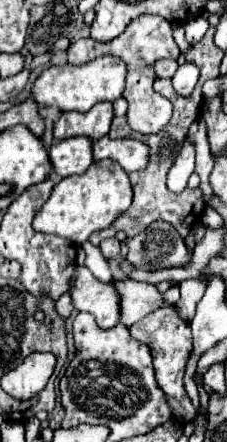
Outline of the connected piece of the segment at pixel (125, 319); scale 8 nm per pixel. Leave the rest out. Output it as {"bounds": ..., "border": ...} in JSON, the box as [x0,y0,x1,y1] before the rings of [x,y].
{"bounds":[114,280,164,326],"border":[[[118,280],[114,288],[120,296],[120,322],[124,326],[132,326],[134,322],[142,320],[156,308],[164,306],[162,294],[156,290],[154,284],[136,282],[136,280]]]}

